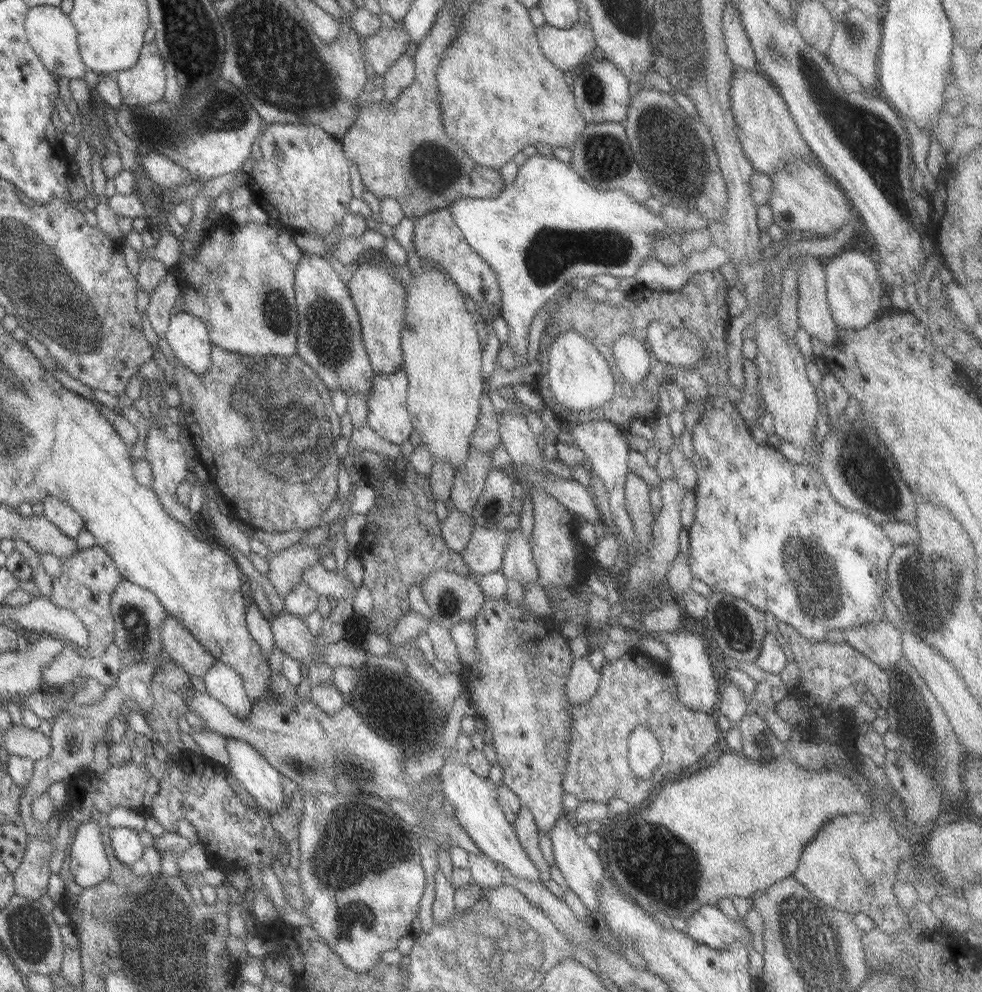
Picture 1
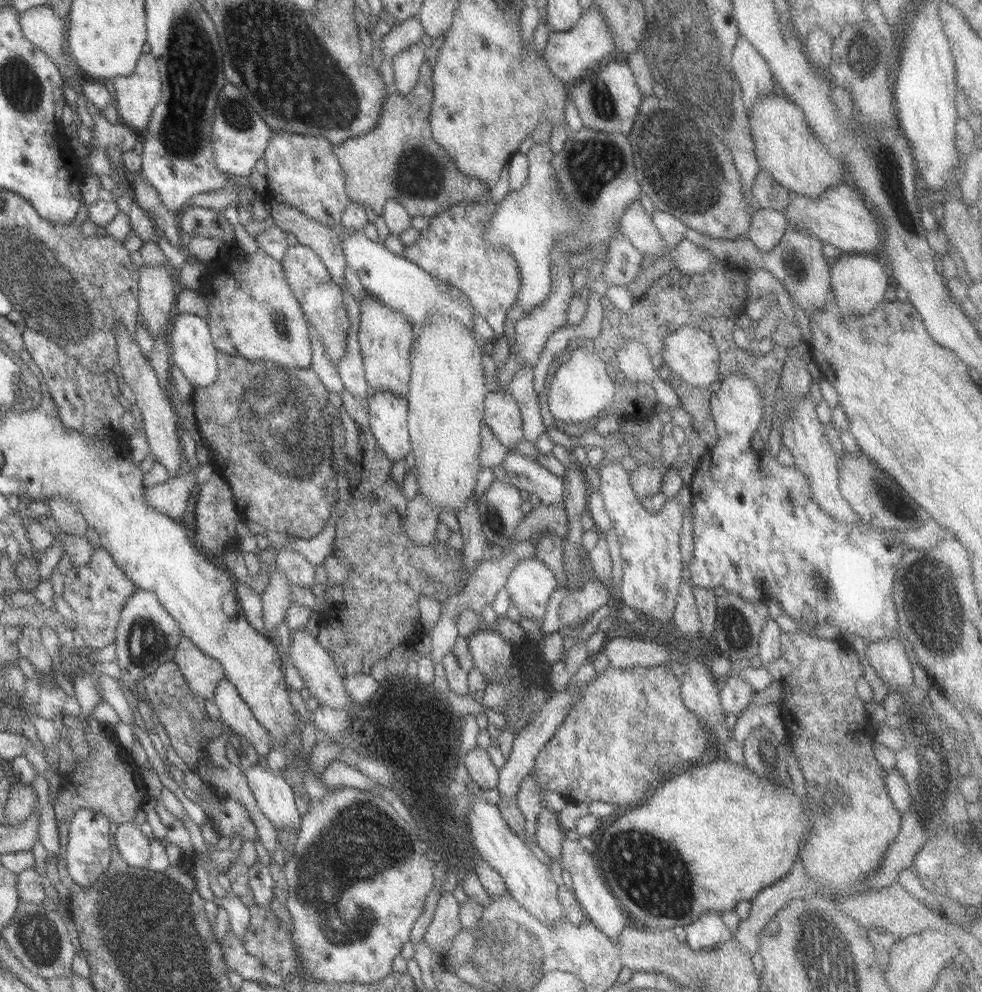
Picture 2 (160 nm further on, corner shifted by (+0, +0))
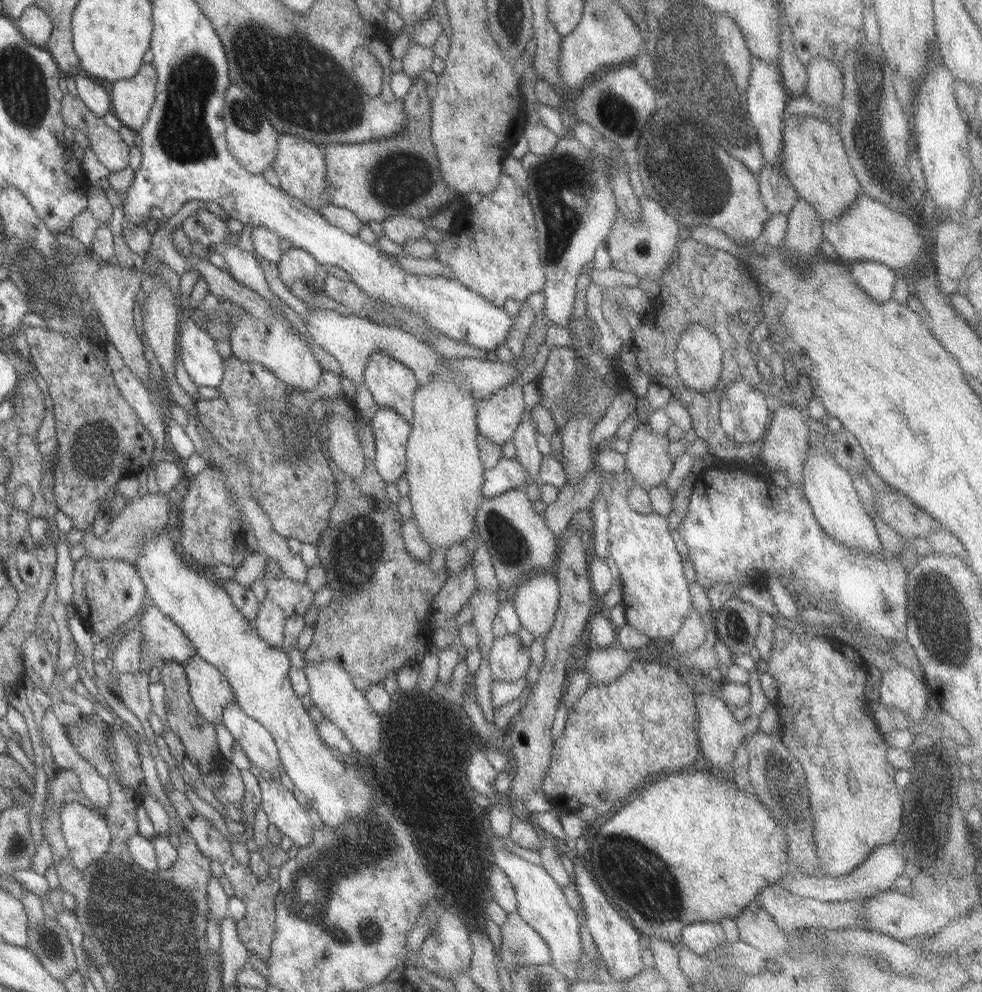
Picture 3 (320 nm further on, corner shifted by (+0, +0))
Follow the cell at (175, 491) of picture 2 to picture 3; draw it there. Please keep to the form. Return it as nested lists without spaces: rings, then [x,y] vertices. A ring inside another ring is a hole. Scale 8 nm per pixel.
[[[148,491],[143,496],[135,496],[129,501],[125,502],[123,508],[116,517],[113,517],[100,537],[95,537],[90,531],[85,532],[83,546],[85,546],[85,557],[92,559],[113,559],[121,560],[123,562],[134,564],[138,550],[144,544],[146,538],[152,538],[152,534],[165,528],[165,524],[169,518],[169,501],[167,501],[167,494],[161,492],[149,493]]]

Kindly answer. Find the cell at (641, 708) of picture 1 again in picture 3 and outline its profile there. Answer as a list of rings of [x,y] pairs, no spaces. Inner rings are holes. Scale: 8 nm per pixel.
[[[631,662],[631,666],[627,668],[627,672],[619,675],[615,681],[607,685],[597,685],[597,687],[588,687],[585,693],[579,696],[579,699],[573,703],[570,712],[566,716],[566,722],[563,726],[561,735],[557,737],[557,741],[552,741],[549,760],[538,786],[538,791],[543,793],[555,806],[565,804],[571,811],[576,806],[579,808],[593,809],[596,814],[607,812],[613,804],[617,804],[621,798],[629,798],[639,784],[643,784],[643,778],[650,779],[651,786],[653,782],[657,782],[658,775],[664,775],[666,770],[679,770],[685,764],[691,764],[695,758],[700,758],[698,752],[698,738],[696,736],[696,706],[693,700],[692,687],[687,686],[680,680],[678,674],[679,669],[672,664],[650,663],[650,662]]]

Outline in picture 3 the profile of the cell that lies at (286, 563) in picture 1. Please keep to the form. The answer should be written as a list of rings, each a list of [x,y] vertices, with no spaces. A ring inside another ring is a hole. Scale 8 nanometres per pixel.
[[[265,597],[257,609],[256,617],[250,623],[254,626],[257,636],[265,644],[280,649],[285,621],[286,616],[282,610]]]

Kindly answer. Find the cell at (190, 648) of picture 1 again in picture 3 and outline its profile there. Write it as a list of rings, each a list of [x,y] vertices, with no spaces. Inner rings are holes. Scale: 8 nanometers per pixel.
[[[193,654],[191,659],[181,663],[181,666],[187,680],[188,694],[195,710],[199,712],[199,716],[205,723],[213,726],[219,725],[224,706],[234,702],[233,694],[225,679],[223,679],[223,675],[213,666],[201,660],[197,654]]]

